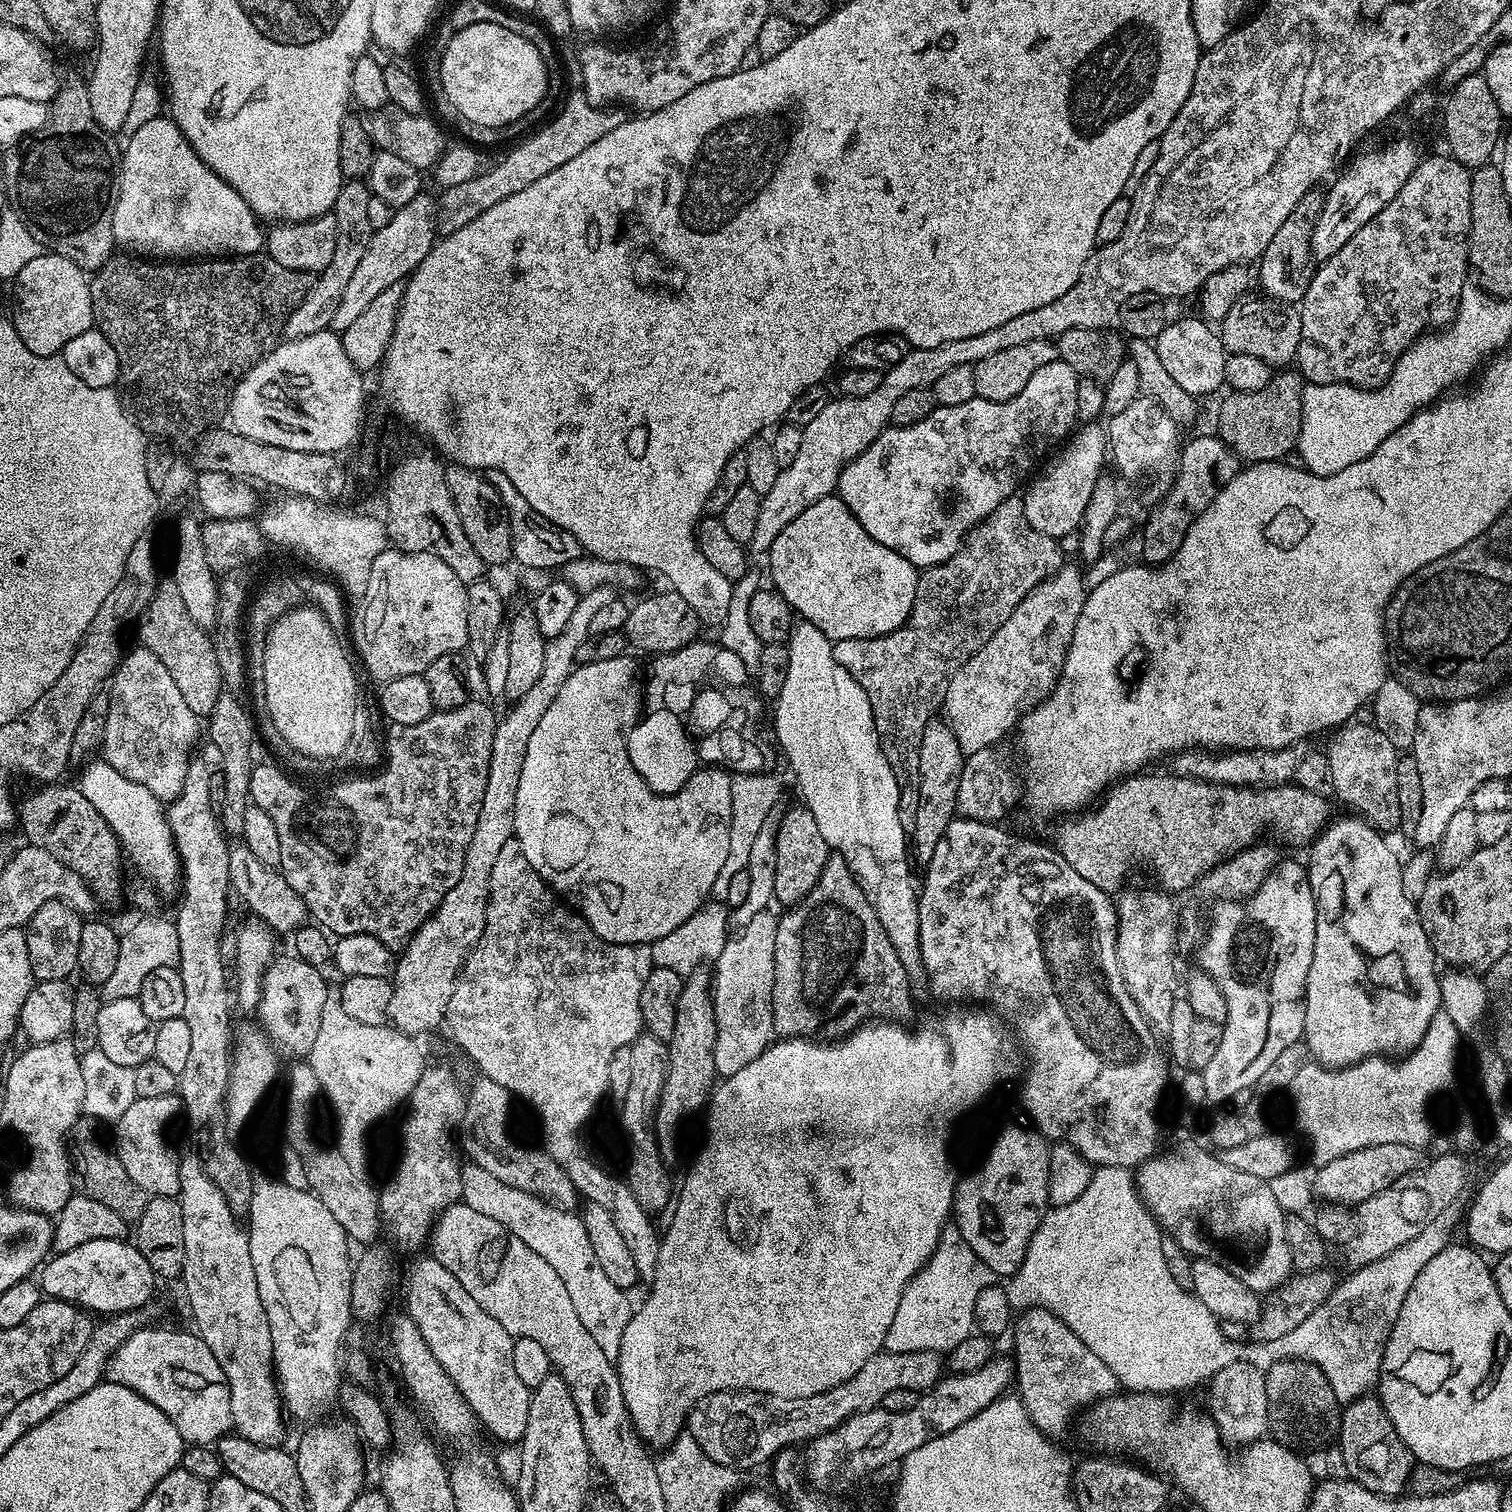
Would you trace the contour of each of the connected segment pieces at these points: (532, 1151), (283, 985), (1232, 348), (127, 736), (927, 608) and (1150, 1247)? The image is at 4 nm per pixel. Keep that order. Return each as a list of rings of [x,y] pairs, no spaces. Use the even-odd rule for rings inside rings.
[[[477,1075],[472,1088],[467,1089],[468,1105],[466,1106],[466,1129],[468,1137],[464,1140],[464,1148],[468,1151],[467,1159],[471,1163],[482,1166],[482,1170],[494,1174],[494,1178],[506,1182],[506,1186],[518,1186],[518,1190],[526,1190],[530,1194],[549,1200],[559,1208],[575,1209],[578,1201],[576,1188],[570,1182],[566,1170],[543,1147],[523,1144],[518,1137],[512,1136],[512,1093],[506,1091],[498,1082],[489,1076]]]
[[[295,958],[280,959],[273,959],[268,971],[264,973],[264,989],[260,995],[258,1015],[269,1038],[300,1058],[314,1046],[314,1037],[322,1022],[322,1006],[326,1006],[330,984],[324,981],[325,973],[321,969]]]
[[[1245,294],[1234,306],[1230,314],[1219,321],[1220,341],[1228,354],[1251,354],[1262,358],[1262,362],[1273,366],[1288,366],[1295,361],[1298,342],[1302,338],[1302,318],[1300,309],[1294,304],[1283,304],[1263,294]]]
[[[136,646],[129,656],[127,653],[116,665],[115,673],[110,680],[108,697],[110,706],[106,718],[103,759],[107,760],[110,766],[114,766],[118,774],[130,778],[130,782],[146,786],[146,790],[150,790],[150,794],[154,794],[154,798],[158,798],[161,802],[176,800],[178,794],[182,794],[182,786],[186,786],[186,772],[194,759],[192,747],[200,736],[200,730],[202,734],[202,724],[194,714],[194,710],[186,706],[178,685],[175,684],[174,678],[170,678],[170,670],[162,666],[158,654],[154,654],[149,648]]]
[[[1019,495],[1012,496],[1006,502],[999,504],[981,524],[977,524],[976,527],[968,533],[964,547],[959,548],[951,558],[933,568],[923,569],[923,571],[919,573],[916,582],[916,593],[914,594],[914,606],[910,610],[908,621],[905,622],[901,628],[885,636],[850,638],[849,640],[837,640],[833,643],[834,659],[837,660],[838,666],[846,666],[846,670],[853,676],[854,681],[858,682],[858,685],[862,686],[863,690],[869,696],[870,709],[873,711],[874,726],[877,728],[877,733],[880,736],[881,748],[885,752],[885,756],[894,771],[901,769],[900,752],[908,752],[908,756],[912,759],[912,762],[919,761],[922,736],[926,730],[926,726],[934,719],[935,712],[932,711],[934,711],[935,708],[937,711],[937,709],[941,707],[950,678],[954,678],[955,672],[987,642],[991,635],[994,634],[1008,618],[1010,618],[1010,614],[1014,613],[1015,607],[1018,606],[1036,586],[1059,571],[1062,565],[1062,559],[1060,559],[1060,544],[1061,541],[1057,539],[1057,537],[1038,534],[1038,530],[1034,530],[1034,526],[1030,526],[1030,522],[1026,522],[1023,499],[1021,499]]]
[[[1097,1167],[1090,1178],[1090,1186],[1086,1186],[1080,1197],[1074,1198],[1074,1202],[1067,1206],[1045,1212],[1034,1238],[1030,1238],[1022,1266],[1018,1266],[1016,1273],[1007,1281],[1006,1291],[1014,1310],[1045,1308],[1062,1318],[1062,1322],[1066,1322],[1066,1326],[1070,1326],[1070,1330],[1074,1330],[1074,1334],[1078,1334],[1078,1338],[1082,1338],[1082,1342],[1086,1342],[1086,1346],[1090,1346],[1090,1350],[1094,1350],[1094,1354],[1114,1370],[1116,1383],[1121,1389],[1177,1394],[1203,1380],[1203,1384],[1211,1381],[1220,1370],[1235,1363],[1250,1363],[1267,1370],[1280,1360],[1293,1359],[1303,1360],[1305,1364],[1313,1364],[1322,1370],[1322,1374],[1326,1374],[1326,1382],[1330,1382],[1330,1390],[1334,1390],[1336,1401],[1347,1406],[1369,1395],[1379,1385],[1386,1342],[1390,1338],[1390,1330],[1394,1330],[1394,1322],[1398,1322],[1398,1310],[1402,1310],[1402,1302],[1406,1302],[1406,1294],[1410,1294],[1414,1278],[1426,1270],[1426,1262],[1453,1243],[1452,1227],[1461,1223],[1465,1208],[1463,1199],[1456,1200],[1446,1206],[1438,1218],[1430,1218],[1430,1222],[1419,1225],[1416,1236],[1410,1238],[1410,1242],[1402,1242],[1398,1250],[1390,1250],[1390,1254],[1378,1258],[1378,1262],[1349,1271],[1349,1276],[1337,1283],[1330,1298],[1326,1298],[1310,1318],[1305,1318],[1297,1328],[1290,1330],[1290,1334],[1259,1343],[1239,1344],[1224,1337],[1221,1321],[1202,1306],[1195,1292],[1174,1282],[1166,1267],[1165,1233],[1140,1196],[1133,1169]]]

